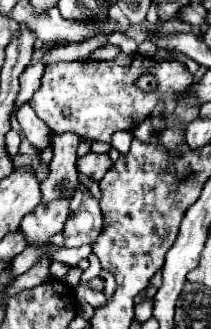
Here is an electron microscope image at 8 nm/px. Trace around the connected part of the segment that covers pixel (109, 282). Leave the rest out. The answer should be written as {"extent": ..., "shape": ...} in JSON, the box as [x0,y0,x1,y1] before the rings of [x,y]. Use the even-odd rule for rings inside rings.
{"extent":[99,269,117,298],"shape":[[[102,269],[99,277],[104,284],[104,294],[106,294],[106,298],[112,298],[117,285],[114,276],[108,272],[108,270]]]}

